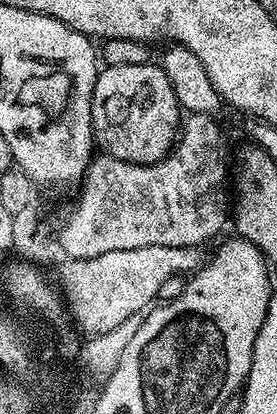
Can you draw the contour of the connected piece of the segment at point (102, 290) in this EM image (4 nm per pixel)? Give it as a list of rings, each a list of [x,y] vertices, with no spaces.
[[[139,247],[107,251],[94,257],[65,259],[61,265],[59,289],[82,334],[112,333],[119,323],[132,322],[133,316],[136,318],[142,311],[148,310],[158,300],[163,283],[178,275],[192,274],[203,261],[197,253],[200,252],[193,247]]]

